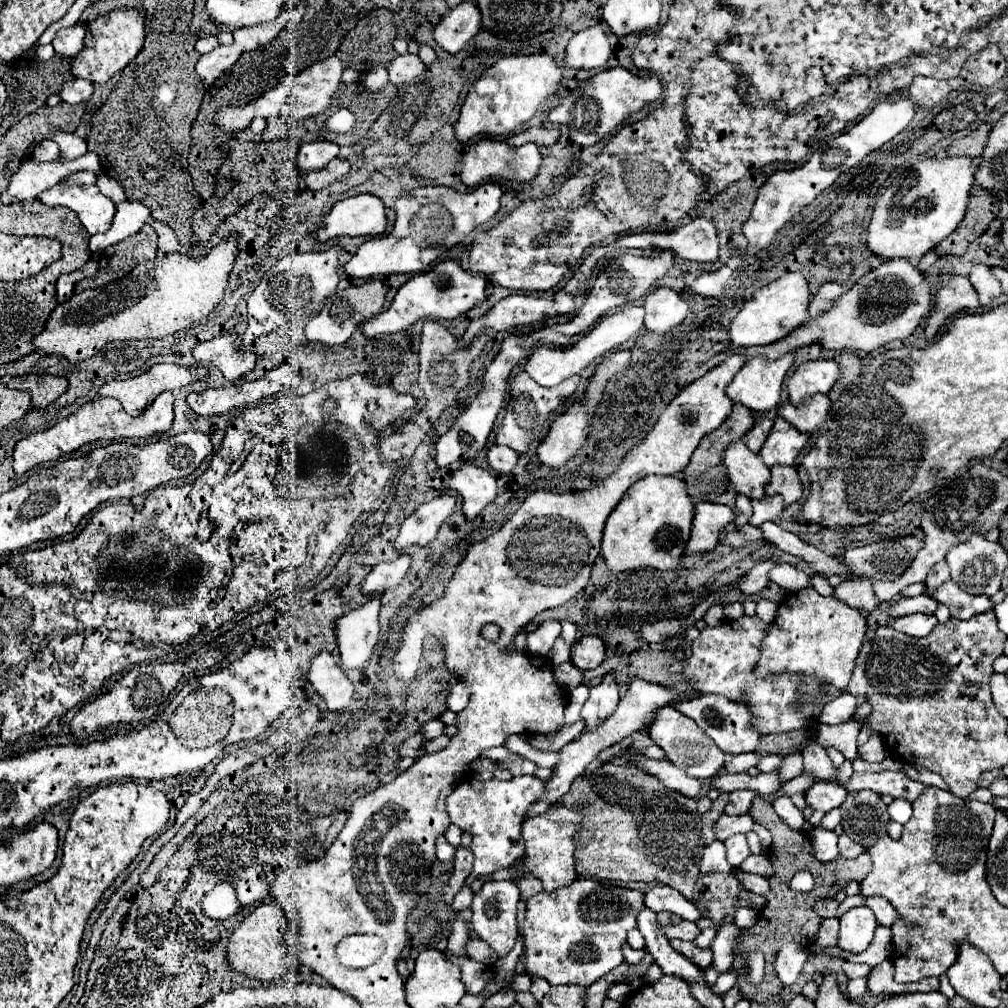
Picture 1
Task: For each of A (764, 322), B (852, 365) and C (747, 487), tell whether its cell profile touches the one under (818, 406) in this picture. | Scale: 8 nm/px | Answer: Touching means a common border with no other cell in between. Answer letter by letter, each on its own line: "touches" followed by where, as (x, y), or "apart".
A: apart
B: touches (830, 399)
C: apart

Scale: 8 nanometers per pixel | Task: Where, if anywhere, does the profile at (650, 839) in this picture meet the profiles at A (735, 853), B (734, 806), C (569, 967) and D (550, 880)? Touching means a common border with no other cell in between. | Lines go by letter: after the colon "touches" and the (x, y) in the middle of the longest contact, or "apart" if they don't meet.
A: apart
B: apart
C: touches (587, 877)
D: touches (575, 833)

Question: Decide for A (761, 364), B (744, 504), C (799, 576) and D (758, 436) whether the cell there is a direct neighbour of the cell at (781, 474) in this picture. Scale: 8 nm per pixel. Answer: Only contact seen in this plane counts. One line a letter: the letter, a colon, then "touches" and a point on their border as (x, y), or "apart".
A: apart
B: apart
C: apart
D: apart

